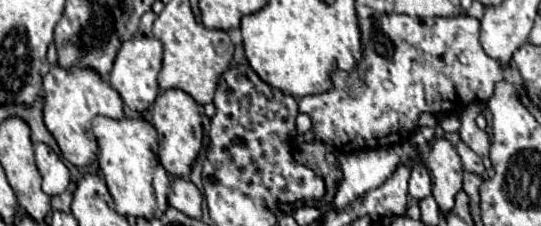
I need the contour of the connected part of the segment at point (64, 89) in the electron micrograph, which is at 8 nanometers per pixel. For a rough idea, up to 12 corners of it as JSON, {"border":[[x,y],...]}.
{"border":[[91,67],[43,75],[43,121],[63,157],[97,159],[91,119],[123,119]]}

